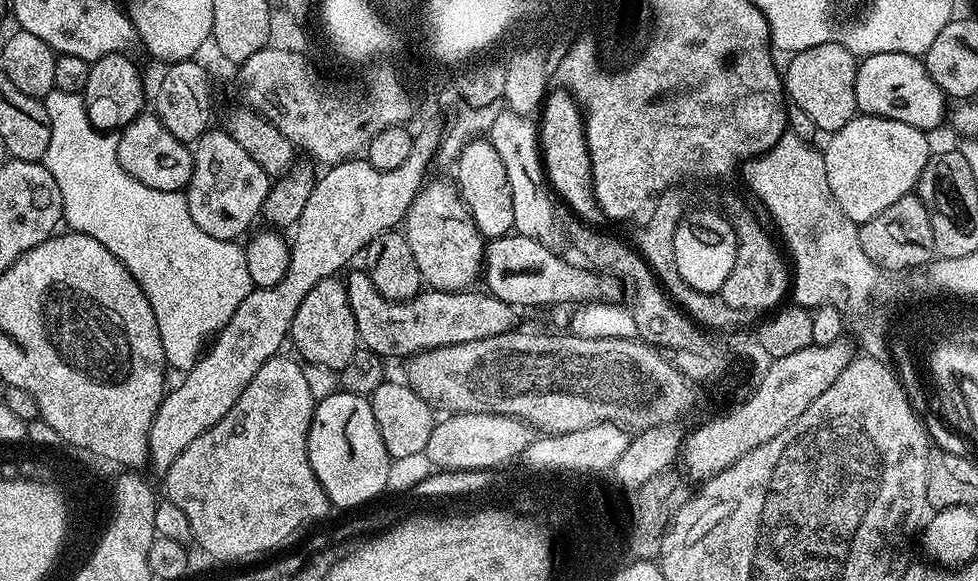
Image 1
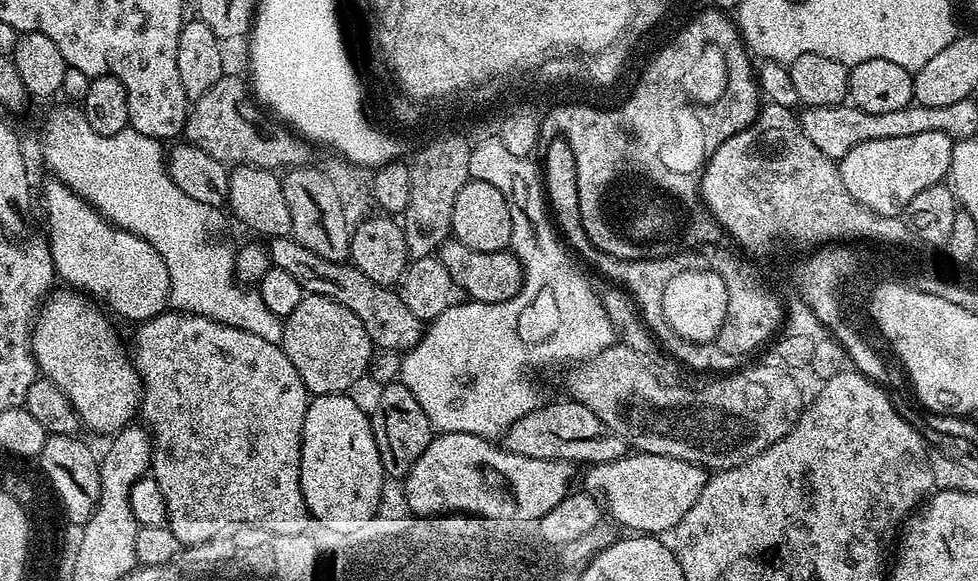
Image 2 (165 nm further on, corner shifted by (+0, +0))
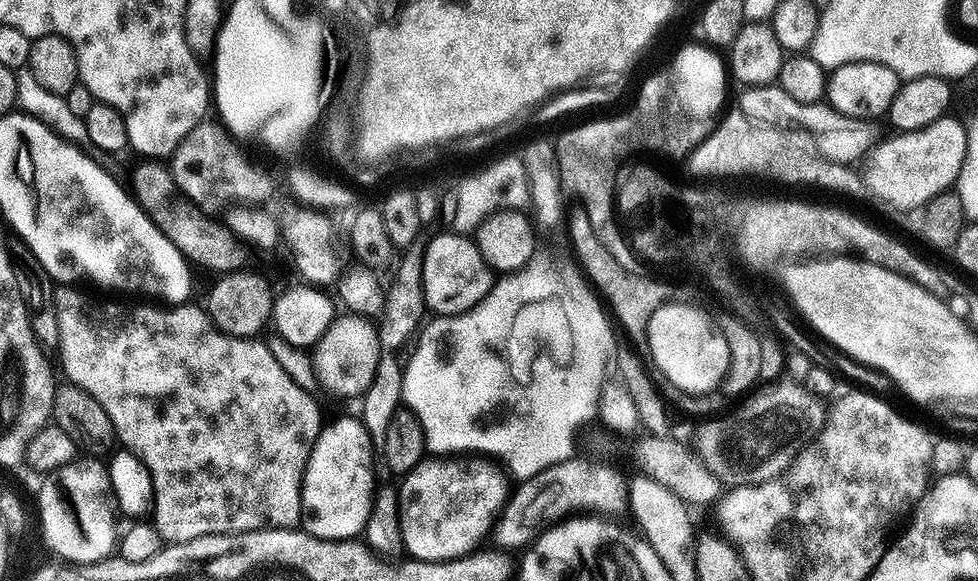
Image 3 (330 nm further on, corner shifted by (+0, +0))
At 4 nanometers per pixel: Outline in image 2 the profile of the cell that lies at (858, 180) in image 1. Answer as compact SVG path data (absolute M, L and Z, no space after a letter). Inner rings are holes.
M941 132L910 134L910 138L878 138L874 142L862 142L862 146L854 146L854 150L841 158L838 165L845 188L857 204L878 215L899 217L914 194L926 190L926 186L941 183L949 175L953 143L950 137Z

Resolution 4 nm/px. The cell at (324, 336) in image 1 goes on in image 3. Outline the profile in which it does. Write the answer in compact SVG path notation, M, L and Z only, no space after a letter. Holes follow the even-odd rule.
M340 314L329 324L311 353L316 383L342 398L361 397L374 378L380 358L378 329L369 317Z

